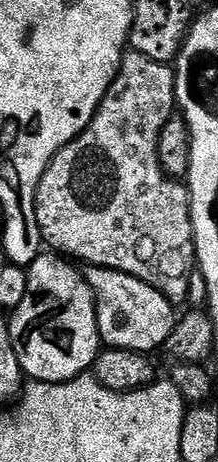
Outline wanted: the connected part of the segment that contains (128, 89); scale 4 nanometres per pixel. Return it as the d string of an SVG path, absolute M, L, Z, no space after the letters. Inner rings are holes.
M132 51L126 52L125 58L121 61L121 66L117 72L117 78L113 80L113 86L107 91L107 95L103 99L103 103L99 103L99 107L95 111L95 115L91 119L91 123L86 127L83 132L80 133L77 138L71 143L67 143L67 147L63 147L57 154L51 159L51 163L47 167L47 171L43 175L43 179L37 185L37 198L35 199L35 215L37 216L37 222L39 223L39 231L41 232L41 240L52 252L58 255L64 255L66 258L72 259L74 262L82 263L86 266L98 265L99 267L107 267L108 269L114 269L115 271L123 271L127 275L135 275L135 279L143 279L143 283L147 283L151 287L155 287L159 291L159 295L163 295L174 307L184 306L188 299L188 285L191 283L191 277L195 270L197 263L197 248L193 245L193 220L191 219L191 207L189 206L189 187L184 180L174 179L168 177L162 170L159 159L157 158L157 152L159 151L159 131L163 131L163 127L167 127L167 119L171 119L175 115L177 109L177 75L172 64L164 65L163 63L155 63L155 59L147 59L147 55L139 55Z

